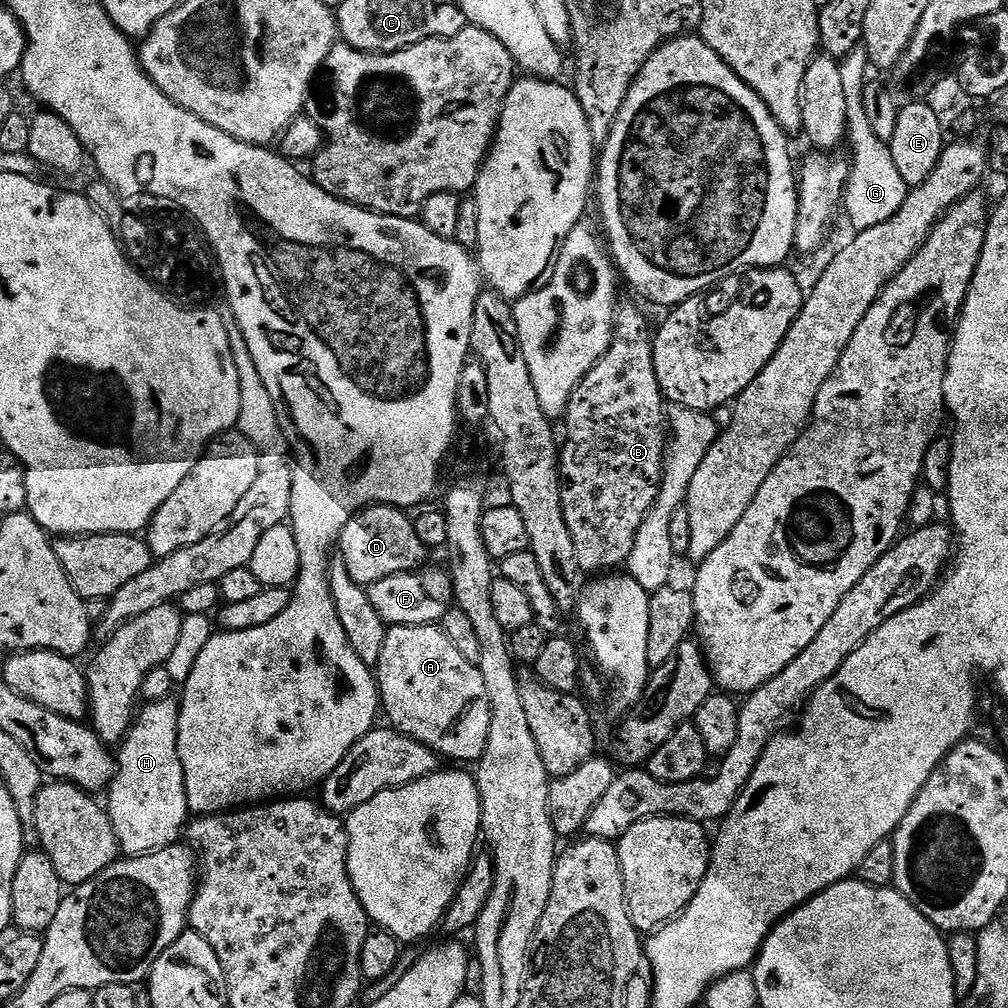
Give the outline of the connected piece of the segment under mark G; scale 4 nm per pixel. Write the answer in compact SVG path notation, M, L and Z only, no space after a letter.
M863 46L855 48L850 54L846 54L846 58L840 61L840 69L842 70L842 86L846 93L846 118L848 119L847 143L852 143L852 156L850 155L850 167L848 169L848 185L844 188L844 199L842 201L843 215L848 215L848 220L853 224L856 232L862 230L870 230L870 226L878 226L882 222L886 222L886 218L894 218L894 214L898 214L898 210L902 206L902 202L906 202L909 194L909 186L906 182L902 182L902 174L898 174L898 166L894 166L894 158L890 144L882 141L874 135L872 127L866 119L866 109L863 106L863 90L864 85L870 80L870 61L868 52Z

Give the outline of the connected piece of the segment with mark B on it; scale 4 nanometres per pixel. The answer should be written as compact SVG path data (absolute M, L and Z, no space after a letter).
M621 303L616 309L616 317L612 323L612 341L602 354L602 358L589 370L582 378L580 385L572 392L568 400L568 408L564 411L562 425L562 447L560 450L560 475L562 477L562 510L566 518L566 526L570 526L570 538L574 538L574 554L578 554L578 566L585 574L604 574L609 570L616 570L619 566L627 565L630 558L630 550L634 550L634 538L642 526L644 519L650 514L650 510L655 506L656 499L662 486L664 477L664 462L668 445L670 443L670 433L668 430L668 414L666 411L666 401L660 387L658 386L658 374L654 370L654 350L652 342L654 336L648 332L648 320L632 304Z

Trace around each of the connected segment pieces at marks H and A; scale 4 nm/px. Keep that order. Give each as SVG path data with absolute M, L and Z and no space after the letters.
M169 698L143 706L119 745L116 777L106 789L106 811L125 857L144 856L177 843L190 820L186 778L178 758L179 703Z
M434 624L389 627L382 658L374 665L374 675L380 690L382 712L388 715L387 723L391 727L403 736L422 742L445 761L479 762L490 734L490 694L486 694L486 682L482 682L480 669L454 650L454 642L446 638L443 627Z

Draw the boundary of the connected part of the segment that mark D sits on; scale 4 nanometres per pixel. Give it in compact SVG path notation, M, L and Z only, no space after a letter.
M390 504L366 508L356 513L342 530L338 541L339 559L344 561L346 570L350 570L350 578L365 586L390 574L417 571L427 561L424 559L430 552L418 538L415 528L413 517L407 511L393 508Z

